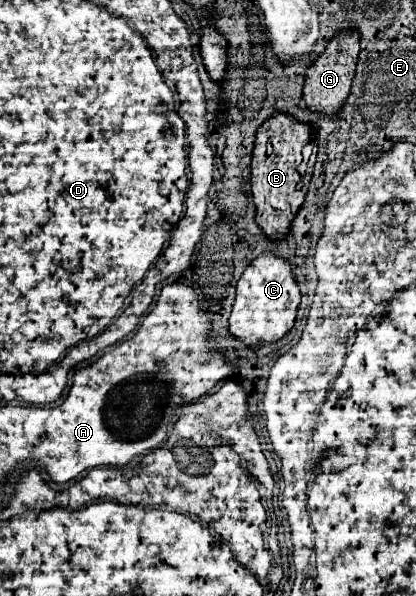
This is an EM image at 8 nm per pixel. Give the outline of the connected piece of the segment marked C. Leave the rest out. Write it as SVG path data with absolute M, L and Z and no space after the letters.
M262 253L250 263L250 267L242 273L238 281L236 301L232 307L228 329L246 347L280 341L292 329L298 305L300 305L300 291L290 265L272 253Z

